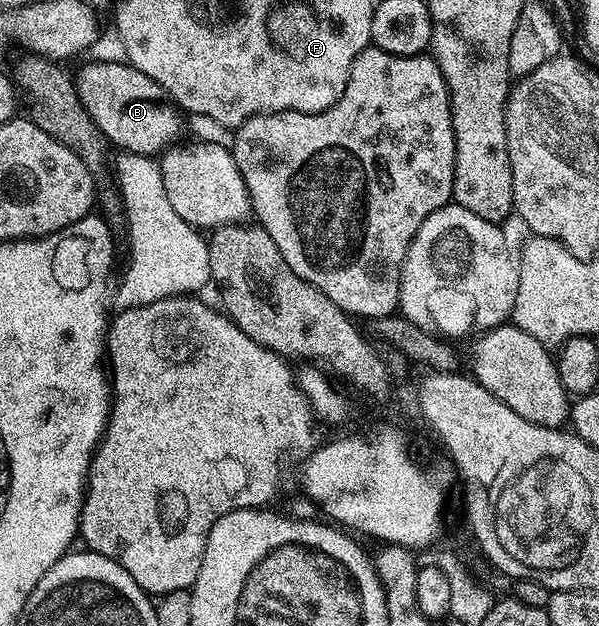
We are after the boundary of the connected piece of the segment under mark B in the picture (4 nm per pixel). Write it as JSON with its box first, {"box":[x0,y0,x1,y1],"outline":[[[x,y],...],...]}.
{"box":[74,60,181,156],"outline":[[[93,60],[88,62],[80,71],[75,71],[74,81],[76,91],[82,100],[82,108],[98,124],[98,128],[108,137],[109,143],[113,147],[121,146],[121,151],[129,154],[142,154],[145,156],[156,156],[165,149],[167,140],[171,134],[176,134],[180,130],[181,111],[166,97],[164,90],[146,72],[138,72],[138,68],[128,65],[127,61],[123,62],[102,62]]]}

